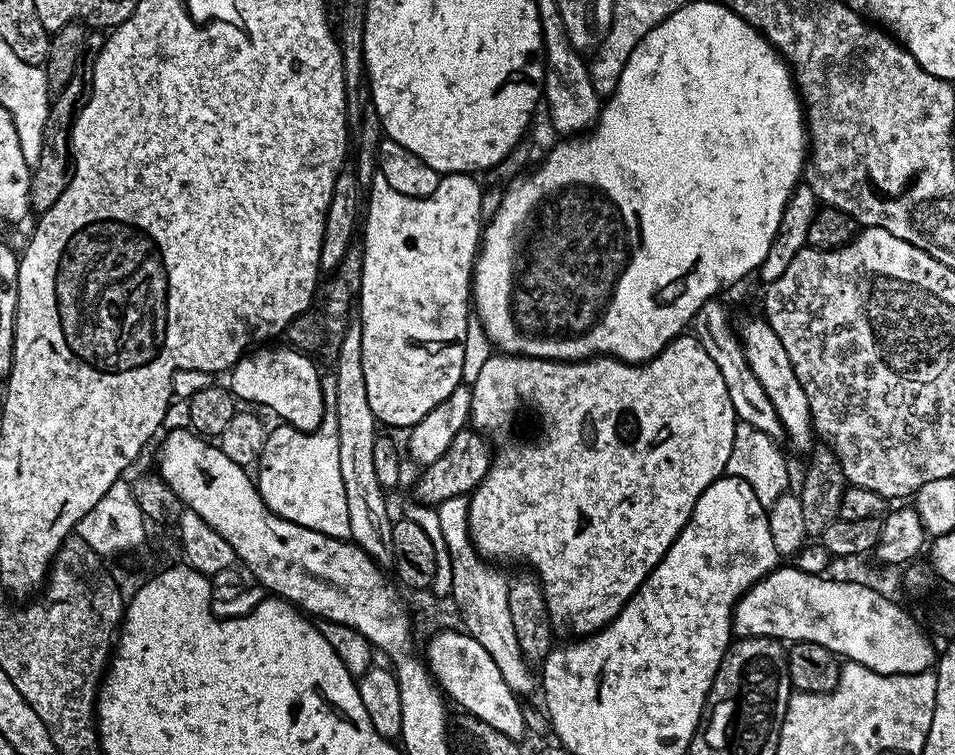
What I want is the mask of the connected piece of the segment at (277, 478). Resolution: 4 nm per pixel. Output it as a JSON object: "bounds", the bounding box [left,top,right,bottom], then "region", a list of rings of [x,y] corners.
{"bounds":[254,411,350,541],"region":[[[325,411],[324,420],[320,423],[318,428],[312,432],[303,432],[297,428],[291,428],[290,425],[280,422],[275,425],[268,434],[268,441],[264,447],[264,453],[260,455],[258,461],[258,468],[261,468],[260,473],[255,473],[254,479],[256,481],[256,488],[260,491],[260,496],[264,500],[265,506],[268,510],[275,514],[286,518],[290,522],[298,522],[298,526],[306,526],[310,530],[318,530],[327,536],[336,536],[339,540],[347,541],[350,537],[350,514],[346,510],[346,489],[342,487],[342,466],[338,466],[338,430],[336,429],[336,414],[335,411]]]}

